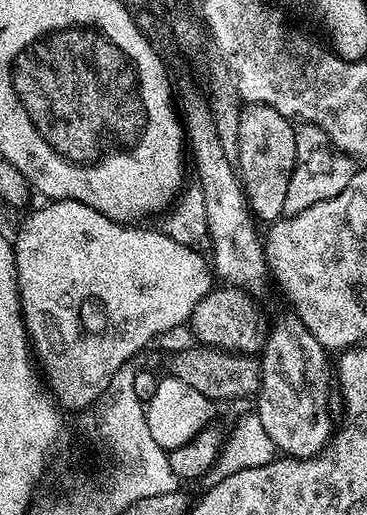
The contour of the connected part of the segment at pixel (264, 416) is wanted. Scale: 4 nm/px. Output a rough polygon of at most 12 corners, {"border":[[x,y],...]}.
{"border":[[294,315],[266,334],[257,414],[280,454],[333,436],[328,350]]}

